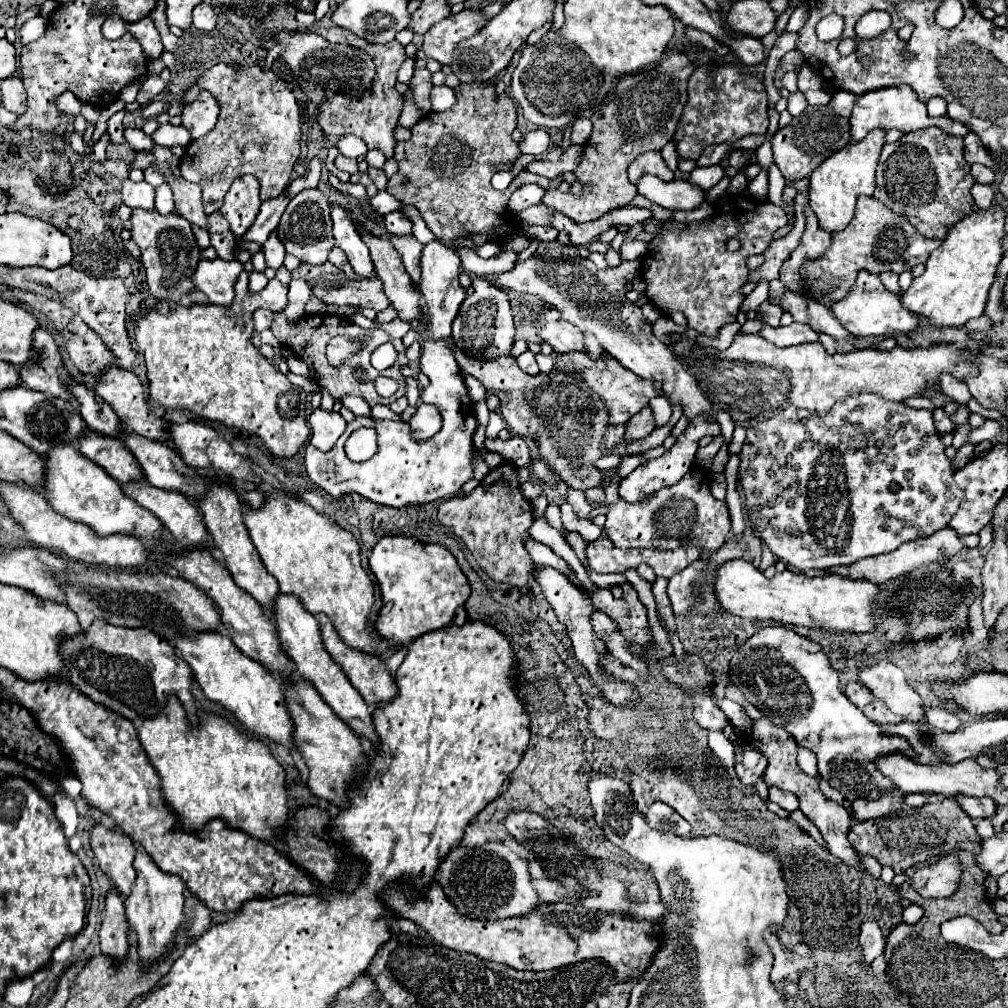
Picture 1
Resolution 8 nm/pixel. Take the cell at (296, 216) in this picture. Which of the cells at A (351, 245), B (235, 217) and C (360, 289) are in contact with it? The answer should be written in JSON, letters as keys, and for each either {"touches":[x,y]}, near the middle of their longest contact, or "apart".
{"A":{"touches":[331,226]},"B":"apart","C":{"touches":[313,264]}}

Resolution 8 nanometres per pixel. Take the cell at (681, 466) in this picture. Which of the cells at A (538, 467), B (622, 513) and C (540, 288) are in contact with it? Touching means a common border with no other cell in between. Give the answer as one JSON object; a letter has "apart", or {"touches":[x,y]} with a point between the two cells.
{"A":"apart","B":{"touches":[657,490]},"C":{"touches":[703,415]}}

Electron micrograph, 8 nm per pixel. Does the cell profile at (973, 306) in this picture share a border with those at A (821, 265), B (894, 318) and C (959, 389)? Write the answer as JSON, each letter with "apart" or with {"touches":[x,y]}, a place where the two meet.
{"A":{"touches":[932,251]},"B":{"touches":[908,308]},"C":"apart"}

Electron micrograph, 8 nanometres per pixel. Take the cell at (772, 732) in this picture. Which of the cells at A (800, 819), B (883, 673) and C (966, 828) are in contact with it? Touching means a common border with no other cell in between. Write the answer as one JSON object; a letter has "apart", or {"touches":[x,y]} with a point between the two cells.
{"A":{"touches":[814,826]},"B":"apart","C":{"touches":[849,842]}}

